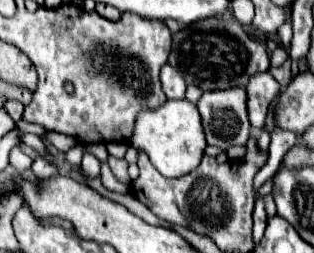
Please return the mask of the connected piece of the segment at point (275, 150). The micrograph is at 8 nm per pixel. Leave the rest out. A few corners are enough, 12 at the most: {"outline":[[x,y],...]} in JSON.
{"outline":[[275,124],[268,162],[254,177],[260,186],[274,176],[284,155],[296,144],[296,134]]}

